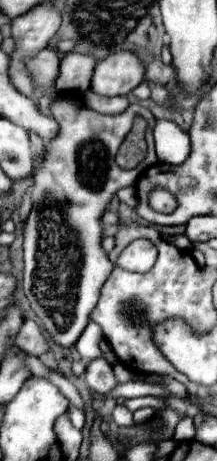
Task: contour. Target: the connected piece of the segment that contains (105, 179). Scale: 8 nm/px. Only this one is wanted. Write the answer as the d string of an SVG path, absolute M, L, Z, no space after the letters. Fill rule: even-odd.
M58 95L50 103L50 113L58 123L58 135L46 143L42 163L34 171L34 185L30 189L32 193L32 211L28 213L24 221L24 293L40 317L44 329L48 335L58 341L62 347L72 347L76 339L82 335L90 321L90 313L96 307L100 299L100 289L108 275L112 273L114 265L110 263L108 255L102 249L102 213L110 199L122 189L130 187L136 183L138 175L152 167L156 163L156 153L154 153L154 137L152 137L152 127L156 123L156 117L142 105L132 103L124 113L120 115L102 115L82 103L74 95ZM136 115L142 115L148 121L148 131L146 131L146 141L148 141L148 153L146 159L136 167L136 169L120 169L114 161L116 151L128 131L132 129L132 121Z

